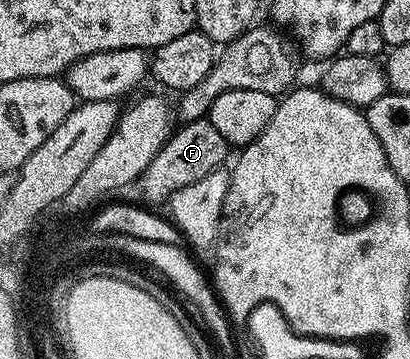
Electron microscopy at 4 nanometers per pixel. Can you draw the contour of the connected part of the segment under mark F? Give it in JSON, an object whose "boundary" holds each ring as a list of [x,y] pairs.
{"boundary":[[[207,118],[195,120],[189,124],[181,123],[168,137],[168,141],[158,150],[158,154],[146,166],[144,175],[138,181],[138,188],[144,191],[148,200],[167,201],[175,192],[182,192],[186,186],[199,184],[202,178],[213,175],[216,168],[230,152],[230,146],[214,130],[214,126]]]}

